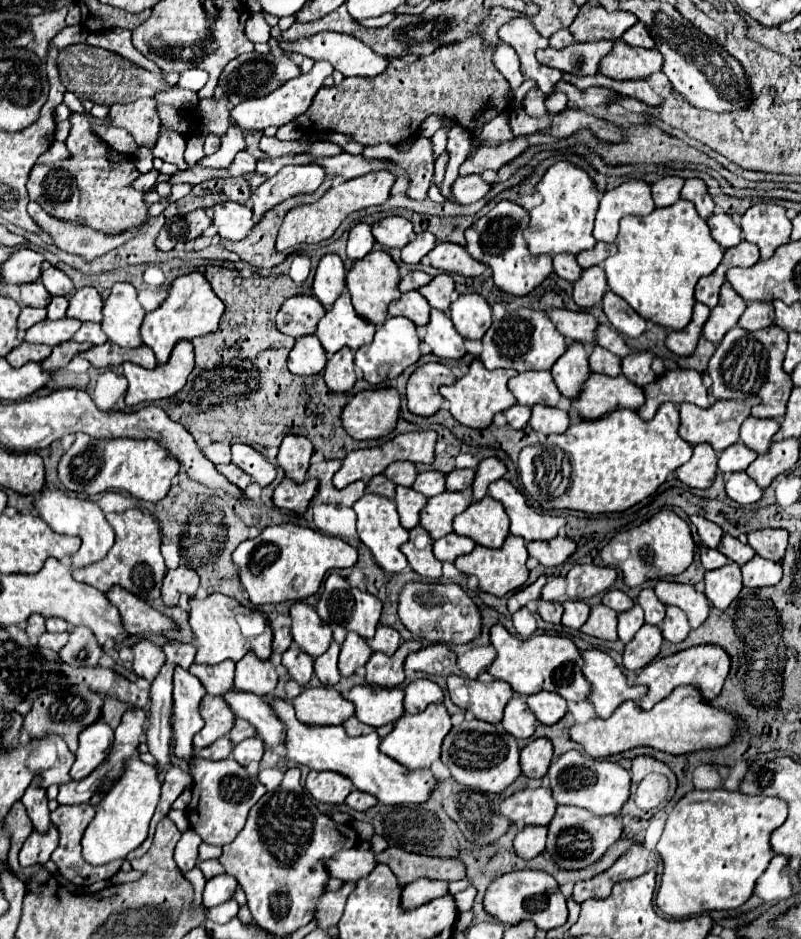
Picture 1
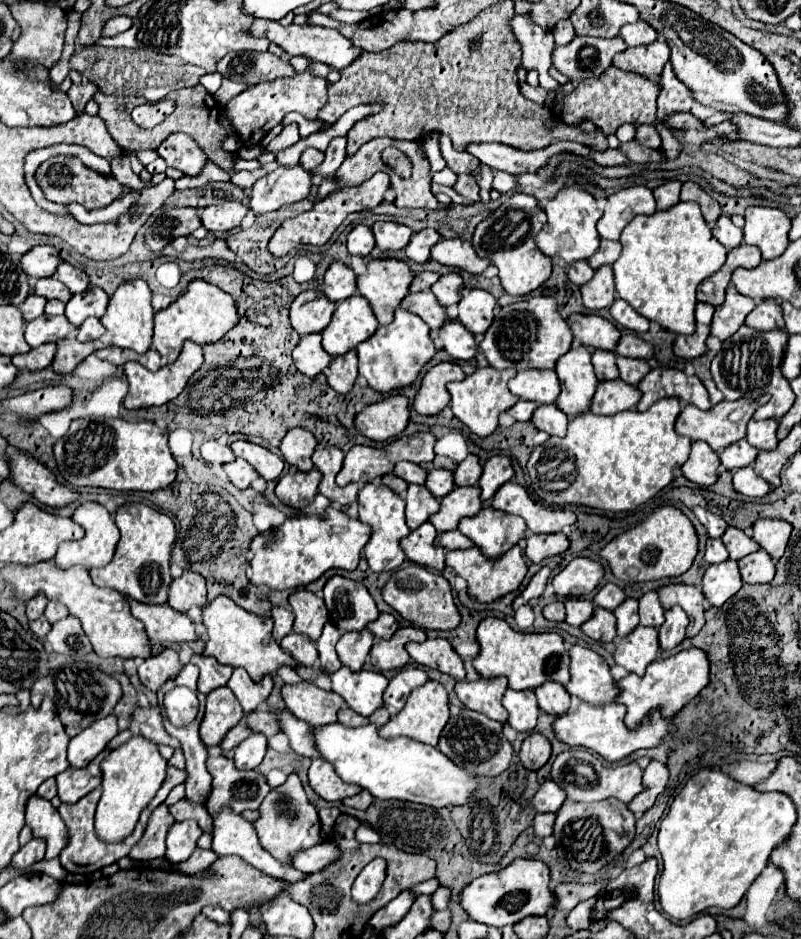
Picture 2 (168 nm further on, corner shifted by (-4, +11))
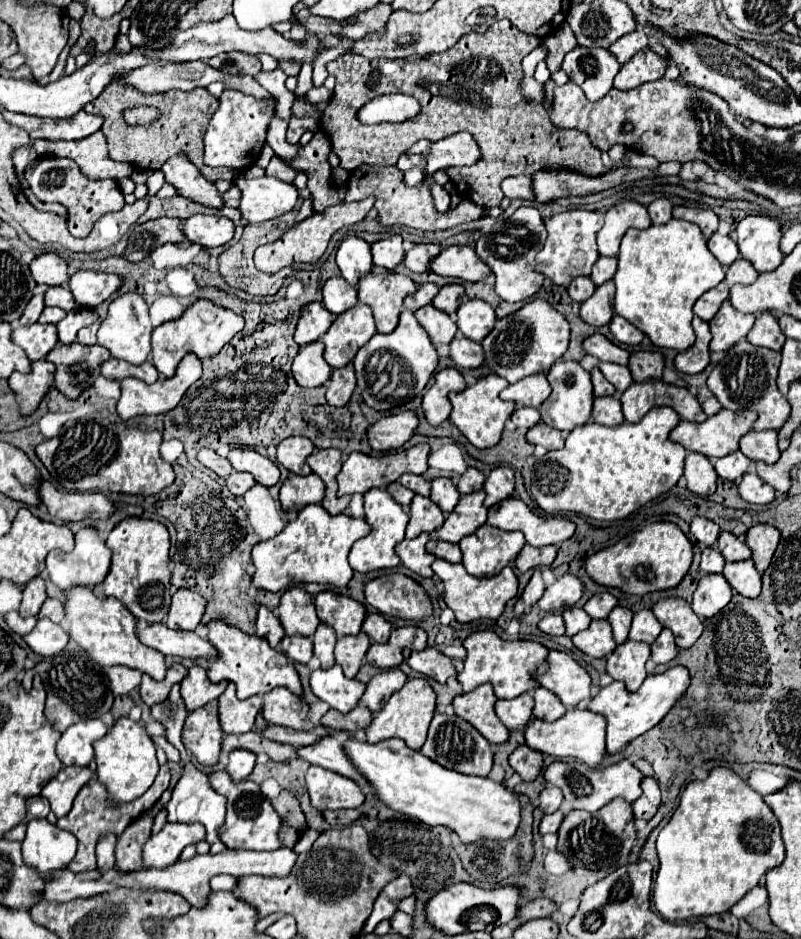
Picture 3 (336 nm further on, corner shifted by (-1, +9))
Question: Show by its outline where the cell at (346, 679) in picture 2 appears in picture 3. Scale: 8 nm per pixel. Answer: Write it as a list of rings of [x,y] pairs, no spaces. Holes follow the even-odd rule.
[[[338,664],[326,670],[318,668],[310,674],[310,690],[314,696],[328,702],[330,708],[338,712],[350,712],[358,704],[364,688],[366,686],[358,680],[348,680]]]

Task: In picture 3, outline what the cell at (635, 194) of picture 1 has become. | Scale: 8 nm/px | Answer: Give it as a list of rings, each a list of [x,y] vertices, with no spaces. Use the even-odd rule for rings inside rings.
[[[626,200],[616,204],[606,212],[606,222],[602,230],[598,232],[598,250],[600,256],[616,256],[620,248],[620,240],[626,234],[628,228],[646,230],[650,226],[650,216],[646,212],[646,206]]]

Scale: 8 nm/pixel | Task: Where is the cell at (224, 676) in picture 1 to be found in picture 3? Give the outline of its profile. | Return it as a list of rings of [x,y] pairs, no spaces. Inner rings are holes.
[[[192,666],[188,670],[188,678],[184,678],[180,684],[180,696],[182,696],[186,710],[192,712],[192,710],[208,704],[210,700],[216,700],[226,690],[226,686],[228,686],[228,682],[212,684],[208,680],[204,668]]]

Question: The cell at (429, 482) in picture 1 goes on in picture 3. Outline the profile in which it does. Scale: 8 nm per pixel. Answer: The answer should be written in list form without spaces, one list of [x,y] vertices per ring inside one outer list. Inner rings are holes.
[[[436,478],[436,480],[432,480],[430,500],[434,500],[440,506],[440,510],[450,514],[460,500],[460,492],[456,490],[456,486],[452,484],[450,478]]]

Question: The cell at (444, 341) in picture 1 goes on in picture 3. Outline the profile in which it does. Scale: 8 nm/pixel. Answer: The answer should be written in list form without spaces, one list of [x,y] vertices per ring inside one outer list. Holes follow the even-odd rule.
[[[456,336],[450,344],[450,358],[460,368],[480,368],[484,364],[484,350],[478,342]]]

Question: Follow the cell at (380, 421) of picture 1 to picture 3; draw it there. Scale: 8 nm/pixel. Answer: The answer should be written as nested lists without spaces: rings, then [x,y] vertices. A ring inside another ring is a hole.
[[[414,412],[392,414],[368,428],[368,442],[376,452],[400,450],[416,432],[418,416]]]

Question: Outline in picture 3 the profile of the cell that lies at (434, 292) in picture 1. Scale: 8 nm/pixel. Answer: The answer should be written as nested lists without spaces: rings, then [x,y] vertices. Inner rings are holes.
[[[448,284],[448,286],[440,288],[436,298],[432,300],[432,306],[446,312],[446,314],[454,314],[458,310],[458,306],[460,306],[462,296],[464,296],[464,286]]]

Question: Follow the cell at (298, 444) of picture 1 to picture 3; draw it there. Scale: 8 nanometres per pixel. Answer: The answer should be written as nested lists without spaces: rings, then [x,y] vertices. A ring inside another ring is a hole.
[[[290,436],[290,438],[286,438],[286,440],[282,440],[278,444],[278,454],[276,456],[278,456],[278,462],[286,470],[290,470],[290,472],[294,472],[298,476],[308,476],[312,470],[306,464],[306,458],[312,452],[314,452],[314,444],[308,438]]]

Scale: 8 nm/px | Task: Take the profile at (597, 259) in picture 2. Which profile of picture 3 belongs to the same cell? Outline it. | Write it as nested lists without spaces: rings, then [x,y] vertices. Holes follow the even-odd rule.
[[[600,256],[600,258],[596,260],[596,264],[594,264],[594,268],[592,268],[590,278],[592,278],[592,282],[594,282],[596,286],[600,286],[602,282],[608,282],[608,280],[614,278],[616,268],[618,268],[618,266],[616,266],[616,258],[604,258],[604,256]]]

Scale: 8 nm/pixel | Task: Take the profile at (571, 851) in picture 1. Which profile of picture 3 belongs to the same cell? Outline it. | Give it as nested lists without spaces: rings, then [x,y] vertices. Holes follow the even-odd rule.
[[[618,798],[598,812],[586,812],[586,810],[572,810],[560,830],[558,830],[558,850],[568,858],[568,862],[574,868],[586,868],[586,870],[604,870],[614,868],[620,862],[624,864],[628,860],[628,854],[636,840],[636,826],[634,826],[634,814],[632,804]]]

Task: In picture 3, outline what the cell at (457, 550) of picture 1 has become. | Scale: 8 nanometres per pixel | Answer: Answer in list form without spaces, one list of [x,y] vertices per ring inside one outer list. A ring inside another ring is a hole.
[[[430,538],[430,542],[426,544],[426,550],[430,554],[434,554],[436,558],[442,558],[442,560],[452,562],[452,564],[460,562],[460,558],[462,558],[458,544],[450,544],[450,542],[442,542],[442,540],[436,542],[436,538]]]

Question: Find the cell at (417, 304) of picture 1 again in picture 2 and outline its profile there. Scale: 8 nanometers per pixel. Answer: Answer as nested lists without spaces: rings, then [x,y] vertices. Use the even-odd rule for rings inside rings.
[[[409,292],[405,300],[401,300],[401,308],[417,314],[431,330],[439,330],[441,324],[449,318],[447,310],[437,302],[433,292]]]

